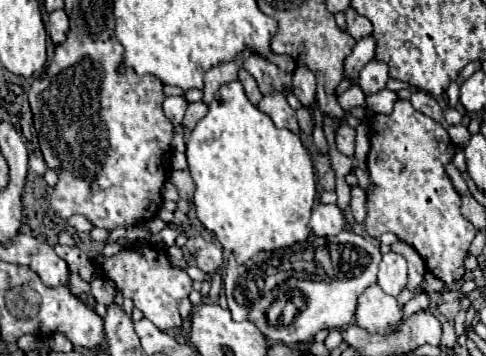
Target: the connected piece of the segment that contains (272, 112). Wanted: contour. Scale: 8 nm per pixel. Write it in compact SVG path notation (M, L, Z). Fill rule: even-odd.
M266 93L262 97L262 101L258 103L260 109L264 109L264 113L268 113L274 121L276 127L294 127L294 109L288 105L286 95L284 93Z

